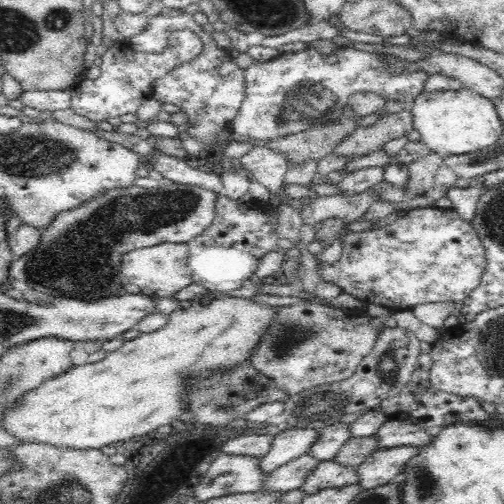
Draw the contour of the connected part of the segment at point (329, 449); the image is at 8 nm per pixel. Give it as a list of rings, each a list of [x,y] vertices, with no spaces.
[[[338,422],[330,426],[326,425],[320,428],[318,440],[310,446],[308,455],[318,461],[334,460],[338,450],[352,438],[350,435],[350,425]]]

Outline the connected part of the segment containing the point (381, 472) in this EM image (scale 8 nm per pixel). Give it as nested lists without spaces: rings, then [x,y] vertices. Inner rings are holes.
[[[400,446],[375,451],[366,461],[356,467],[357,485],[362,490],[371,490],[385,485],[398,476],[406,462],[416,456],[422,447]]]

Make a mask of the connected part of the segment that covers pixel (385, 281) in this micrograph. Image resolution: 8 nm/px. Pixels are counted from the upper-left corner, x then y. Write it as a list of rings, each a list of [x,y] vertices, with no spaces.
[[[430,205],[422,208],[415,208],[404,211],[404,215],[401,218],[396,219],[394,222],[385,223],[383,226],[370,229],[369,231],[353,232],[350,231],[342,239],[344,241],[340,259],[333,264],[324,264],[321,261],[317,261],[320,267],[320,281],[331,282],[341,289],[341,292],[351,294],[362,300],[365,303],[379,304],[392,311],[409,310],[418,306],[418,304],[428,304],[432,302],[463,302],[463,300],[470,294],[481,281],[481,276],[486,272],[487,258],[485,255],[485,248],[482,245],[482,239],[478,235],[478,232],[474,230],[472,224],[467,223],[462,219],[460,215],[456,214],[456,211],[450,209],[441,209]]]

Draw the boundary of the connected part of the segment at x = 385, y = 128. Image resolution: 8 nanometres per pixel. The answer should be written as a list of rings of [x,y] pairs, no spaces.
[[[409,106],[396,113],[387,113],[374,124],[358,127],[348,135],[332,153],[346,157],[366,156],[370,152],[381,149],[386,142],[405,136],[414,129],[413,116]]]

